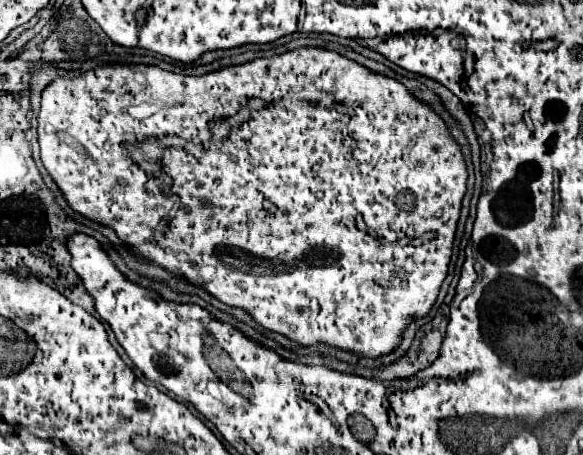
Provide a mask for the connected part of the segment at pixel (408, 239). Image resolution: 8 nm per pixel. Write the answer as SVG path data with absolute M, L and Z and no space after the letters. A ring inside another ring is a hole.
M300 47L300 49L294 49L294 51L270 58L257 58L244 63L244 65L222 67L222 69L206 73L206 75L180 75L180 73L170 73L170 71L164 71L162 67L144 65L144 63L140 63L140 65L116 63L116 65L100 65L92 71L80 73L80 75L70 77L70 79L56 77L42 91L42 103L40 103L40 115L38 115L38 143L40 143L40 159L46 167L46 171L50 173L50 177L54 179L54 183L58 185L66 203L82 217L114 229L118 239L128 247L128 253L134 259L162 267L166 271L218 271L208 283L196 281L192 285L202 287L204 291L208 291L212 297L216 297L218 301L222 301L228 307L244 309L246 313L250 313L250 317L260 327L264 327L268 331L282 333L284 337L288 337L290 341L296 341L302 347L310 347L314 343L326 343L326 345L350 351L350 353L354 353L358 357L366 357L366 359L378 359L378 357L392 353L402 343L404 329L414 319L426 317L428 311L432 309L432 305L440 293L440 285L448 275L448 263L450 263L452 245L454 245L456 221L460 217L460 207L462 207L462 199L466 195L466 181L468 181L468 171L466 171L466 161L464 161L462 149L460 149L458 141L450 135L450 129L444 123L444 119L432 109L430 103L414 97L398 79L382 75L382 73L374 73L374 71L358 65L356 61L352 61L340 53L320 49L320 47ZM251 98L274 103L264 107L262 111L256 111L254 113L256 117L252 115L252 119L248 119L246 125L242 123L238 127L230 127L228 139L218 145L218 151L222 153L222 165L220 165L220 161L216 161L216 165L200 163L196 157L188 155L182 149L174 149L174 147L168 149L164 159L160 161L160 167L172 179L172 183L168 185L168 191L190 193L192 201L180 201L180 197L172 197L172 193L164 191L162 181L158 183L158 181L152 181L152 177L142 175L142 169L130 159L130 155L124 149L126 141L136 143L136 141L144 141L148 137L164 137L168 133L182 135L184 139L190 139L196 135L196 131L198 131L196 127L206 127L208 121L212 121L214 117L228 117L228 115L236 113L236 109L247 105ZM140 103L154 105L154 113L146 119L134 119L128 113L128 107L140 105ZM347 106L354 107L356 113L354 115L339 113L340 109ZM265 199L270 199L276 205L274 213L264 213L262 204ZM266 225L274 225L274 227L266 233ZM268 269L274 269L274 271L278 269L280 275L262 275L262 273L268 273Z

